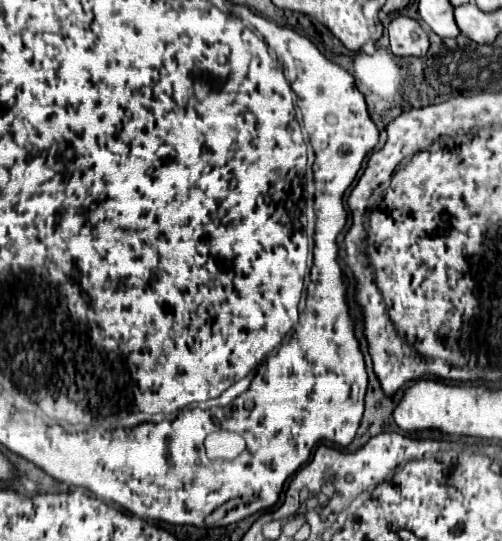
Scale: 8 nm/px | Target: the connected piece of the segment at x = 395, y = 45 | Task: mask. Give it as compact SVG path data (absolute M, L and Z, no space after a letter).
M398 16L388 26L390 50L396 56L424 56L428 52L428 32L408 16Z

